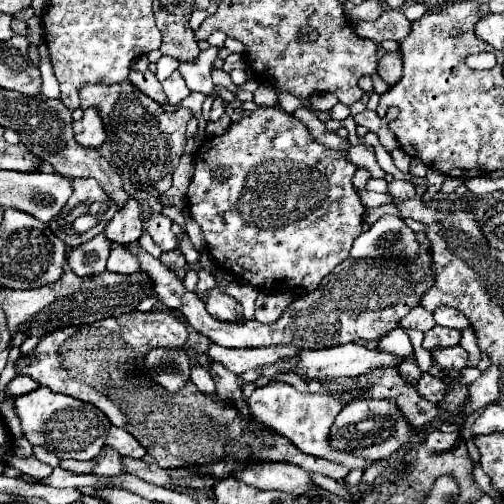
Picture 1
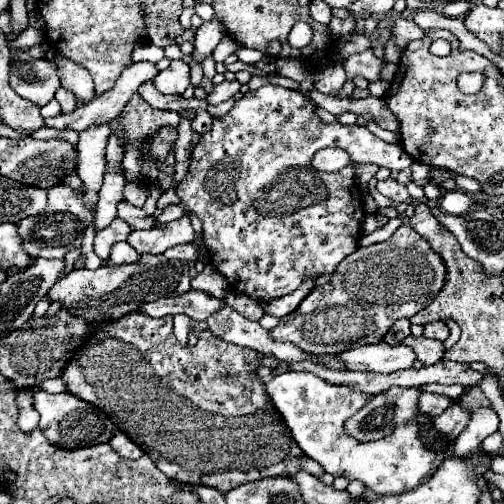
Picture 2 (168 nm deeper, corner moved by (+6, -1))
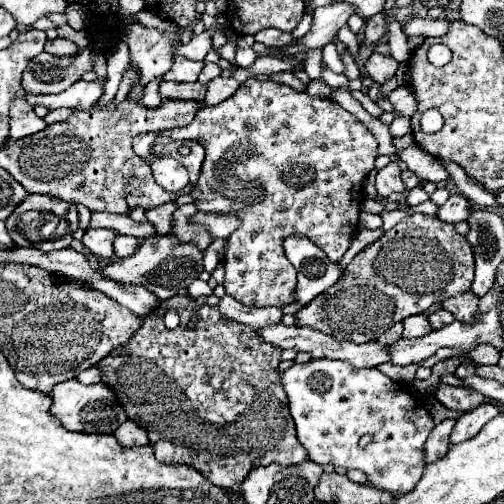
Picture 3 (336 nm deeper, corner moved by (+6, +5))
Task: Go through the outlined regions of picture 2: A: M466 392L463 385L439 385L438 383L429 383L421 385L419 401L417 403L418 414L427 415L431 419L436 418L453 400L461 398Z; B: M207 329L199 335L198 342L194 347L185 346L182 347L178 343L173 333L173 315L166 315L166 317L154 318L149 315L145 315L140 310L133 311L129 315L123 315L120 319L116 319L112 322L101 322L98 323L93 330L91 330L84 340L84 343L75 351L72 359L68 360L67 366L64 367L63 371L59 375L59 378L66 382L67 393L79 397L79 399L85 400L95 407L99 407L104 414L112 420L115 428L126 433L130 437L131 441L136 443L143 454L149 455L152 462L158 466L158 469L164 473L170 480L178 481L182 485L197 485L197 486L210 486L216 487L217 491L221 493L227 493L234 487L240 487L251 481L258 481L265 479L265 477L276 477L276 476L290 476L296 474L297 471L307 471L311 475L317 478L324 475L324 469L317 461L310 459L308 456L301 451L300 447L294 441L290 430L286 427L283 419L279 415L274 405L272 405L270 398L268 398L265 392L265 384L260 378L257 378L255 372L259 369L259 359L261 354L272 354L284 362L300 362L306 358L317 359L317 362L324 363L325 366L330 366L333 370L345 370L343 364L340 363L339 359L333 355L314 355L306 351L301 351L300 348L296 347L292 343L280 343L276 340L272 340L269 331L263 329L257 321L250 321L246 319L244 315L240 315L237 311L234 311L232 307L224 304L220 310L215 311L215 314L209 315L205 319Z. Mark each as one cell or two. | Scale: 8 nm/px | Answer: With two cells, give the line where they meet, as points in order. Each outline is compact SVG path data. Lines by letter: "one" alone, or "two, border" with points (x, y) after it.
A: two, border (421, 392), (444, 394), (453, 399)
B: two, border (207, 329), (224, 340), (237, 345), (247, 346), (260, 354)

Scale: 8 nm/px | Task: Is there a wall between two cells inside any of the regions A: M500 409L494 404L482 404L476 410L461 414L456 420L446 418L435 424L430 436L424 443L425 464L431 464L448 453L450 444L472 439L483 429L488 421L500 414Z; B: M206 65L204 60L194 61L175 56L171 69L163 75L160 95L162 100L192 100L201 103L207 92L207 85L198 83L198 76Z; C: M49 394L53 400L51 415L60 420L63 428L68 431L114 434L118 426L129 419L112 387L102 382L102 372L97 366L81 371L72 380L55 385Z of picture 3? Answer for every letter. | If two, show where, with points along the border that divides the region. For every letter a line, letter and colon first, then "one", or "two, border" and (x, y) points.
A: two, border (455, 420), (448, 437), (450, 443)
B: two, border (165, 81), (181, 82), (197, 81)
C: two, border (74, 378), (84, 383), (101, 382)

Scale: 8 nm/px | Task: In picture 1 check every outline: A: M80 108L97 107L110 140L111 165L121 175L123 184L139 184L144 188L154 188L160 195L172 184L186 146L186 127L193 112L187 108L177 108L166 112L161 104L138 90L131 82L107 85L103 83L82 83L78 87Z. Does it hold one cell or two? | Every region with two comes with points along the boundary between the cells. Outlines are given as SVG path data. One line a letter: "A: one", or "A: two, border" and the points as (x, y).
A: one

